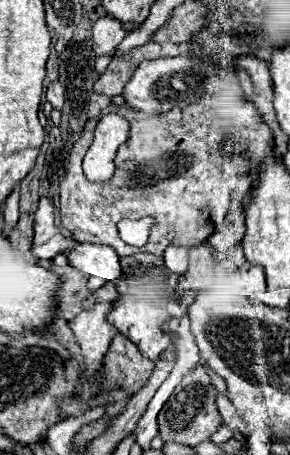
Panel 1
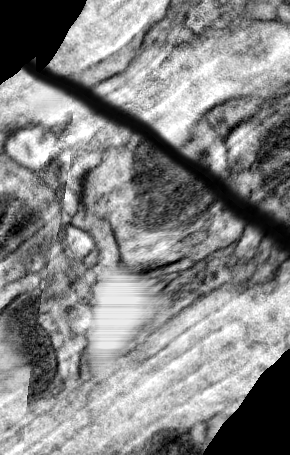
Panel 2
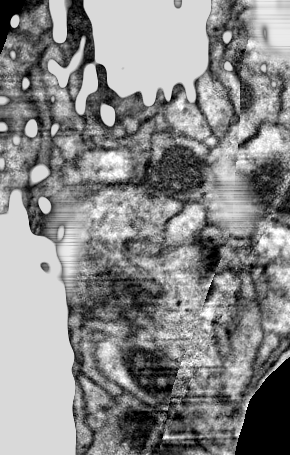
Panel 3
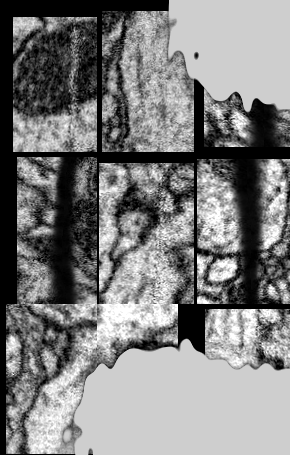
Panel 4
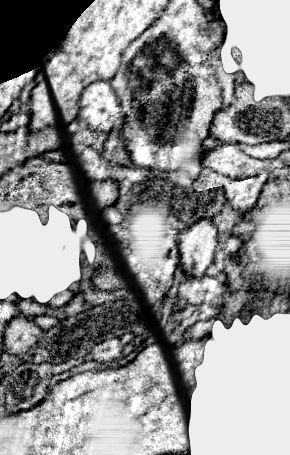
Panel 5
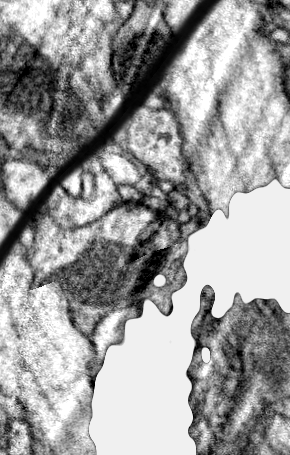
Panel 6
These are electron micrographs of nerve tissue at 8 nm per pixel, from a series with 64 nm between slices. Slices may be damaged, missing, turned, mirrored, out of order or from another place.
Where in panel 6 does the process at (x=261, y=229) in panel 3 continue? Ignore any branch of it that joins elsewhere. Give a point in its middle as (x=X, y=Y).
(x=26, y=185)

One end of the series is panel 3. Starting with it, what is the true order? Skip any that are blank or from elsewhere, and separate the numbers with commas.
3, 5, 1, 4, 2, 6

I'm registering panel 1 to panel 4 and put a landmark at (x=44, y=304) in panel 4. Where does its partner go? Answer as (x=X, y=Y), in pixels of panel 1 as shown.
(x=20, y=155)

